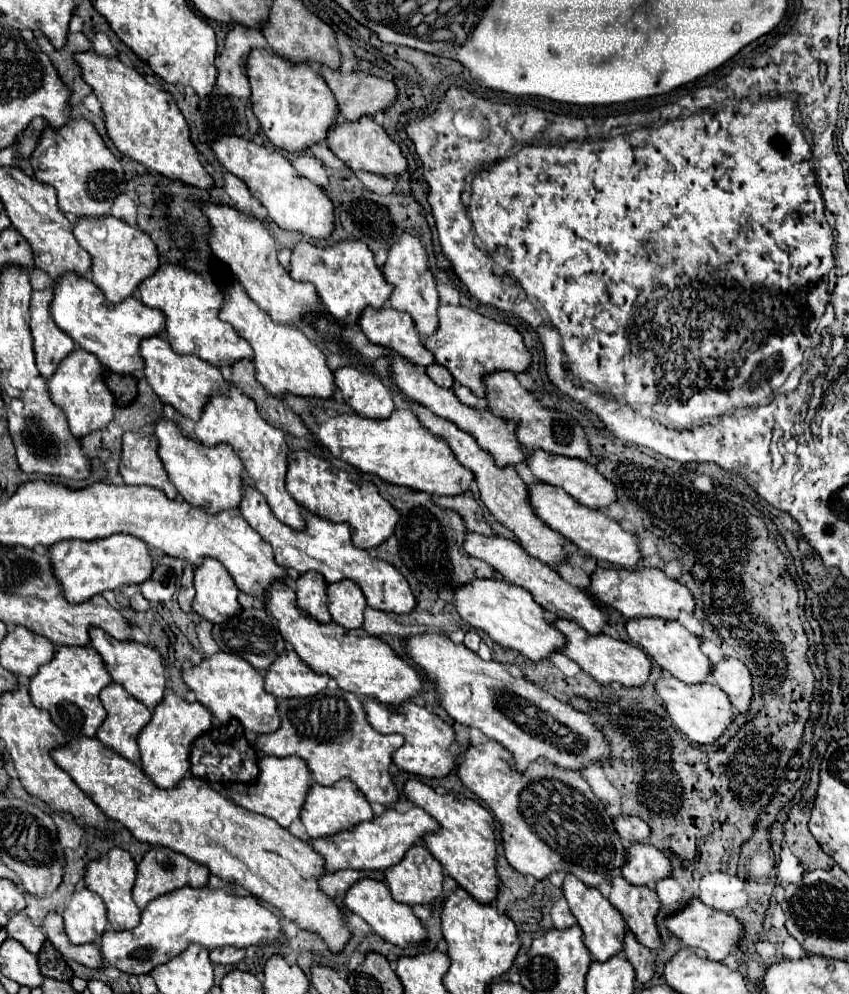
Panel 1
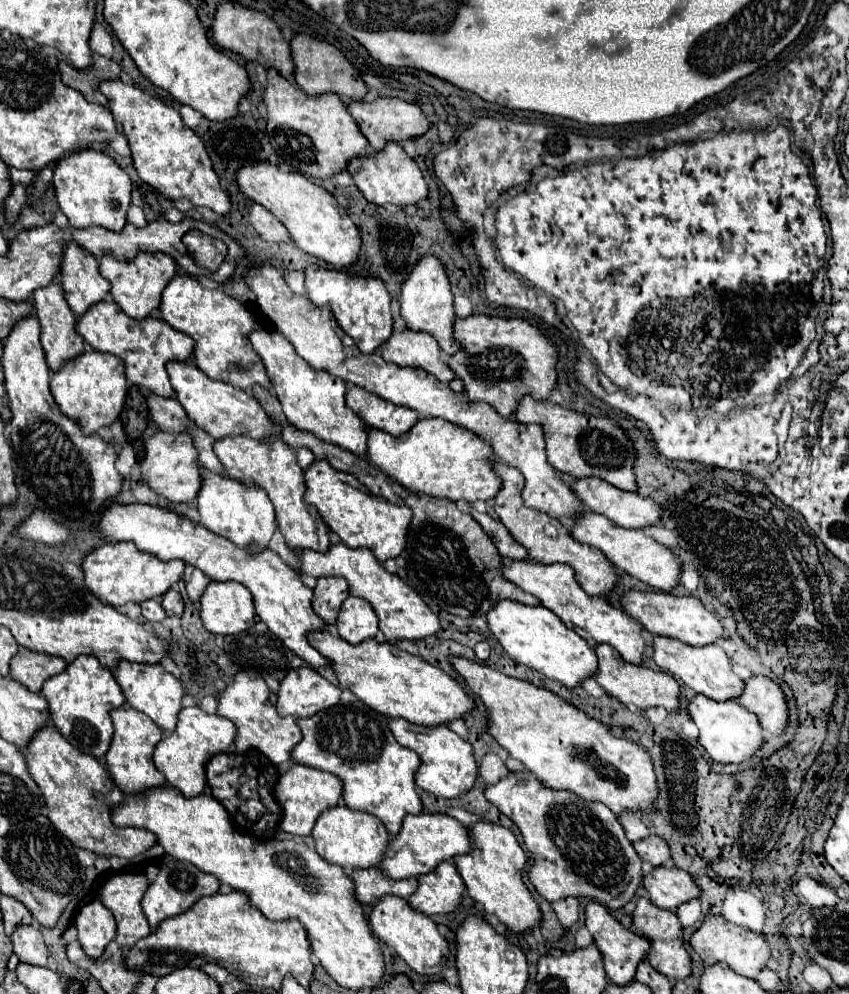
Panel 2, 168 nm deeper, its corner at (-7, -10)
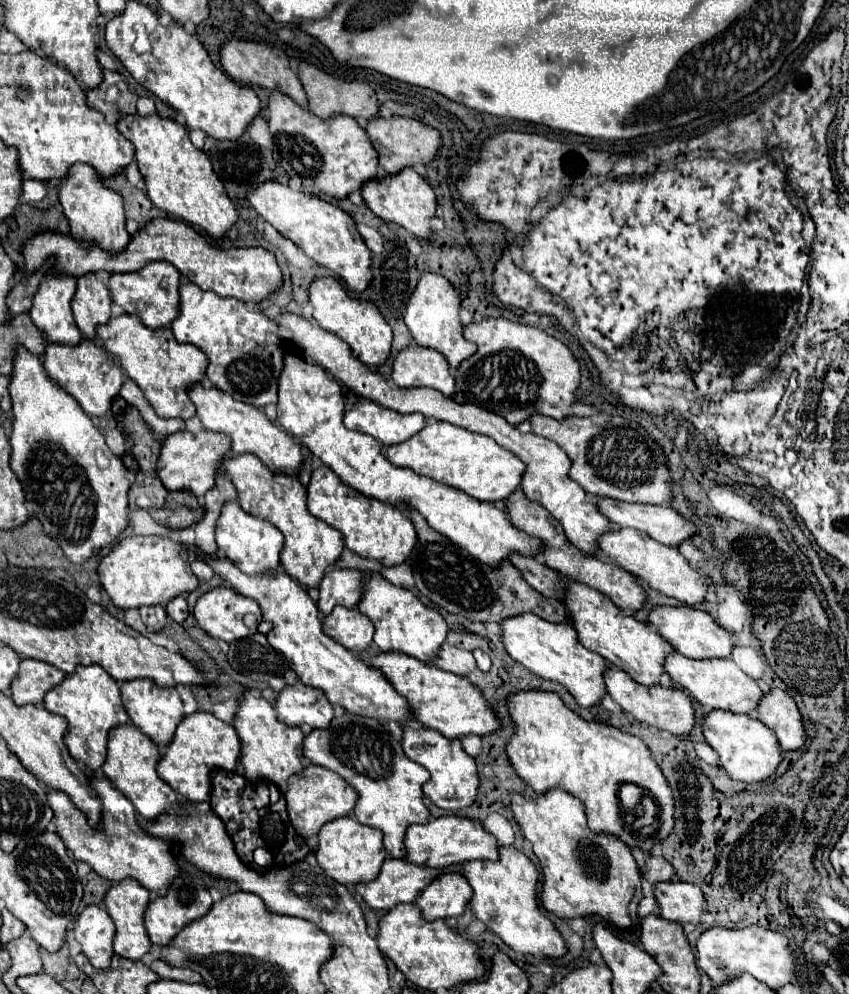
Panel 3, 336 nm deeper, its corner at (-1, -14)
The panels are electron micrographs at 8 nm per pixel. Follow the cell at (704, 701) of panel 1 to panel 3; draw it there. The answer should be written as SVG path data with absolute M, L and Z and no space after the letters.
M711 711L705 715L705 737L707 743L719 753L721 767L729 773L731 779L743 783L761 783L767 781L783 761L781 745L775 733L751 715L737 715L729 711Z

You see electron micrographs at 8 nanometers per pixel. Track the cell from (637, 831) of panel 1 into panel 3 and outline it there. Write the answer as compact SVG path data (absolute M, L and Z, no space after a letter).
M649 855L645 859L645 867L641 869L641 875L651 883L651 885L657 885L657 883L671 883L673 881L673 875L675 875L675 869L663 859L663 857L655 857L655 855Z

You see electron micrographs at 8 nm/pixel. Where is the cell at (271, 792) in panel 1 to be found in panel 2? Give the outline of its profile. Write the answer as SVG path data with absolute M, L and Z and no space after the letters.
M303 765L289 767L275 785L275 801L279 803L279 807L283 811L279 829L285 833L291 833L291 835L311 835L313 823L319 817L319 813L323 813L325 809L329 809L341 801L339 791L341 791L339 779L335 779L335 775L331 775L327 771L303 767Z

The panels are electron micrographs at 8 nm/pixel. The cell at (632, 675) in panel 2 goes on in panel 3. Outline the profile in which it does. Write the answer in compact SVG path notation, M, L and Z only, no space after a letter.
M611 667L605 671L605 687L607 687L607 693L635 721L641 721L649 727L669 731L671 735L677 735L677 737L687 737L695 727L695 709L693 709L691 697L681 689L665 689L661 685L645 687L641 683L635 683L625 671L621 671L617 667Z

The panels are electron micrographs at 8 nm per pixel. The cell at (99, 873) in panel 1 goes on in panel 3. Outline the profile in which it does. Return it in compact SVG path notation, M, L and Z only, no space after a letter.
M125 879L107 891L103 903L107 907L107 913L113 917L115 927L117 927L117 933L113 939L113 949L117 955L133 959L133 961L141 961L141 957L151 949L151 939L149 939L145 925L143 925L143 915L145 915L149 901L151 901L151 893L141 883L137 883L133 879Z

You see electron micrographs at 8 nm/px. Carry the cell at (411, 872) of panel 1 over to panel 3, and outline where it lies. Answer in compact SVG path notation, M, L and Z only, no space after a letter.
M461 873L439 875L419 897L425 919L437 921L447 917L459 917L473 897L473 889Z

